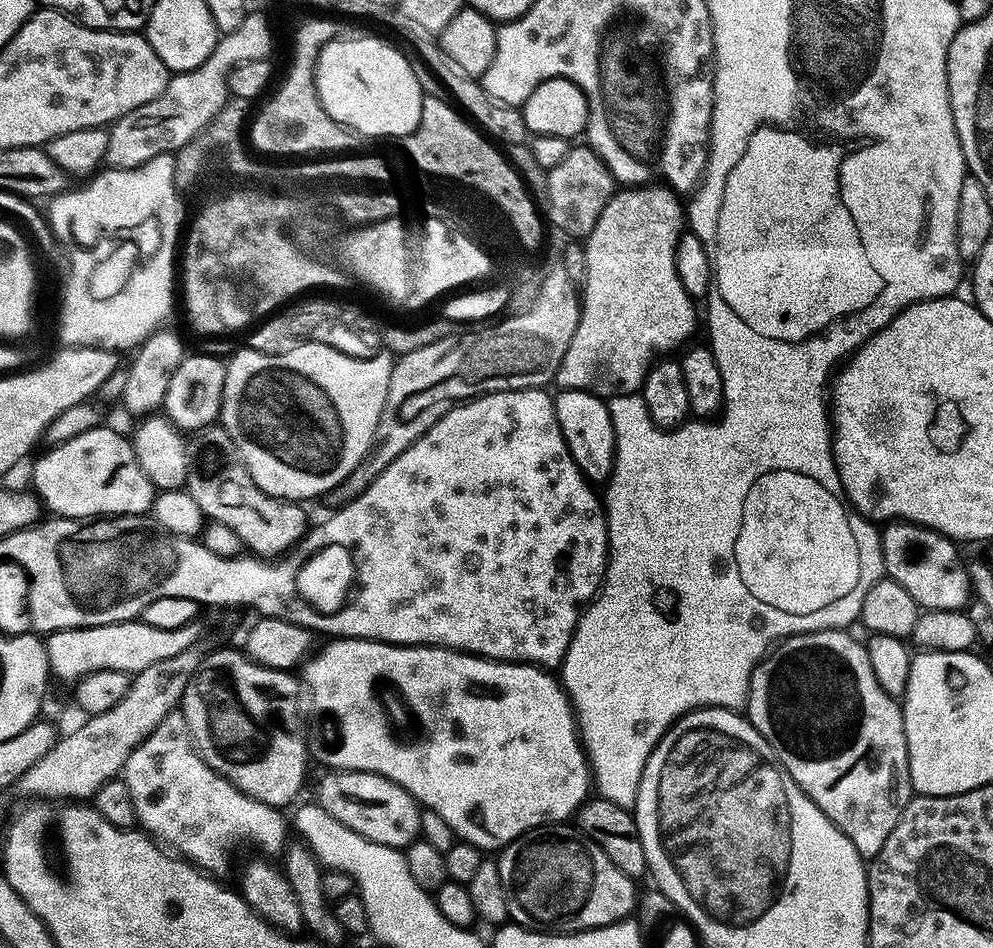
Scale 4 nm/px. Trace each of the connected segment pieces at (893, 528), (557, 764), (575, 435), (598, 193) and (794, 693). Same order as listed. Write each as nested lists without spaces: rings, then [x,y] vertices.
[[[892,522],[885,528],[882,568],[887,579],[898,582],[921,609],[929,612],[959,612],[969,607],[968,599],[971,601],[974,596],[972,584],[953,541],[920,524]]]
[[[333,639],[324,649],[317,651],[303,665],[304,687],[312,696],[315,707],[328,717],[321,719],[318,728],[324,731],[328,744],[320,748],[320,760],[325,769],[337,772],[373,772],[406,790],[417,804],[427,811],[439,814],[450,825],[450,830],[465,844],[473,844],[485,853],[499,853],[522,838],[527,832],[549,826],[564,826],[588,803],[594,792],[594,777],[582,747],[580,730],[576,722],[576,709],[564,691],[563,683],[551,671],[535,664],[501,664],[498,660],[485,660],[483,656],[470,656],[466,652],[452,652],[448,648],[427,646],[401,646],[382,644],[375,640]]]
[[[561,391],[555,397],[556,417],[560,423],[562,434],[568,443],[574,462],[583,470],[590,482],[607,482],[612,479],[612,467],[616,465],[616,435],[614,422],[610,418],[607,403],[599,396],[588,392]]]
[[[573,147],[572,152],[566,156],[565,161],[559,166],[554,166],[547,173],[548,176],[548,212],[546,208],[546,220],[549,225],[552,224],[560,232],[565,232],[573,241],[584,242],[591,236],[593,230],[598,226],[598,218],[606,210],[606,206],[612,201],[618,185],[612,178],[612,172],[602,162],[602,158],[596,152],[595,147],[588,148]]]
[[[844,630],[810,632],[783,641],[752,674],[752,690],[748,693],[746,716],[762,734],[762,738],[766,738],[766,742],[770,742],[770,746],[776,751],[776,757],[780,759],[784,769],[792,775],[796,785],[810,797],[814,806],[818,806],[818,810],[822,810],[822,814],[826,814],[826,818],[830,818],[832,825],[843,836],[850,838],[854,850],[858,850],[860,856],[874,858],[880,853],[882,846],[886,846],[890,834],[894,834],[894,826],[898,826],[902,814],[908,808],[908,803],[914,798],[910,778],[910,754],[906,742],[906,726],[901,701],[897,697],[886,694],[886,690],[882,690],[882,686],[878,686],[878,678],[874,678],[874,666],[870,666],[867,647],[848,635],[852,634]]]

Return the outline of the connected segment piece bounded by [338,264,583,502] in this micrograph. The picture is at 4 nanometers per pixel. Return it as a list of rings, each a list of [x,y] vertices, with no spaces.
[[[562,264],[549,274],[541,283],[534,308],[528,315],[511,316],[493,331],[480,334],[468,334],[458,340],[451,336],[418,349],[414,353],[403,355],[394,365],[391,374],[390,394],[384,413],[380,419],[380,428],[376,431],[376,443],[372,451],[354,470],[350,479],[344,481],[338,489],[341,501],[356,500],[377,478],[387,470],[410,446],[414,446],[428,430],[440,421],[441,413],[420,412],[409,420],[404,420],[404,404],[412,397],[426,392],[454,378],[468,378],[474,382],[508,378],[510,376],[530,376],[536,370],[536,354],[542,353],[538,360],[546,379],[553,381],[563,358],[569,353],[574,342],[578,326],[581,324],[583,301],[578,286],[573,283]]]

